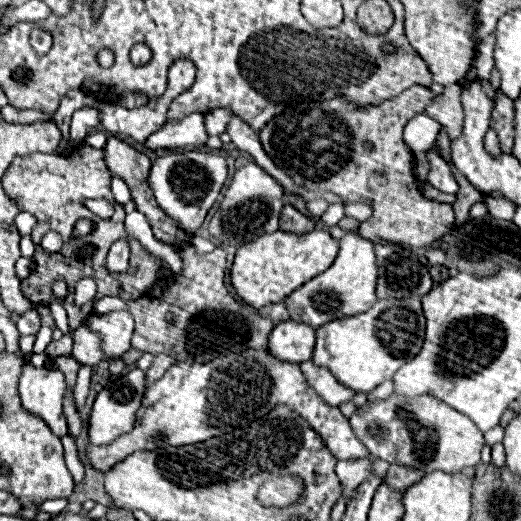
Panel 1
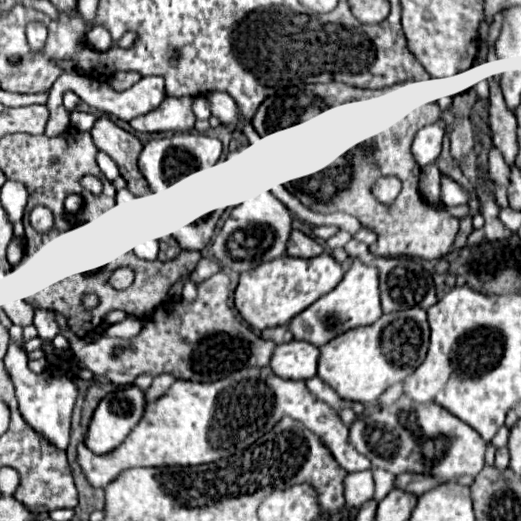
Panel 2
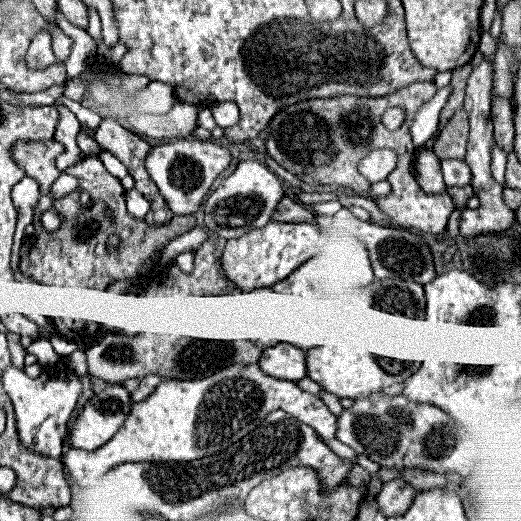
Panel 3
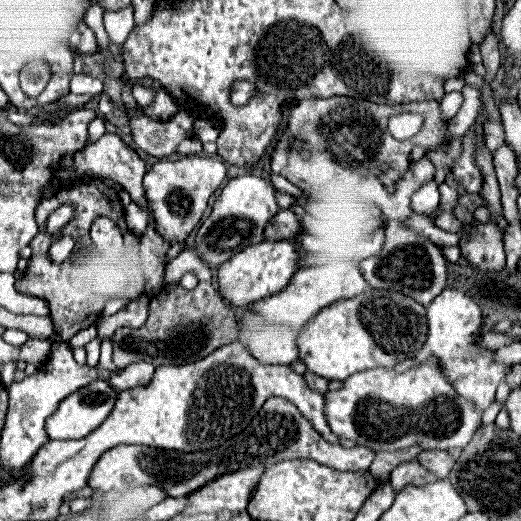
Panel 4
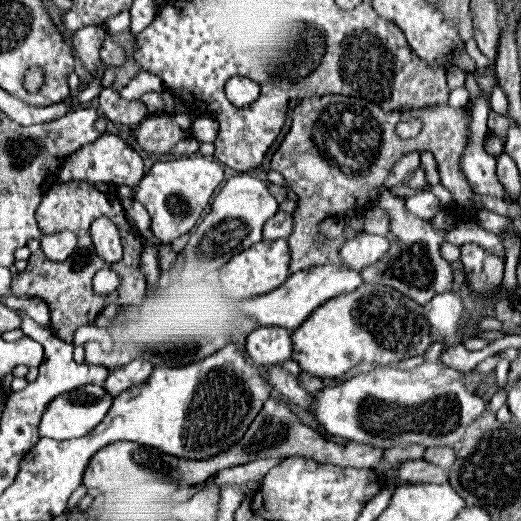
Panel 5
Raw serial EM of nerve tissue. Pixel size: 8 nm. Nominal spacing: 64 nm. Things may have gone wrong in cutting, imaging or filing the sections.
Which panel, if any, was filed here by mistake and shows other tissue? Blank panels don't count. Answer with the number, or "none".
none

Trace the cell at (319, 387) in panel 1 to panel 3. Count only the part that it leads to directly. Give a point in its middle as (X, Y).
(308, 384)

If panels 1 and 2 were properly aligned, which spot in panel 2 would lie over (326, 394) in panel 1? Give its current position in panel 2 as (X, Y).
(332, 408)

